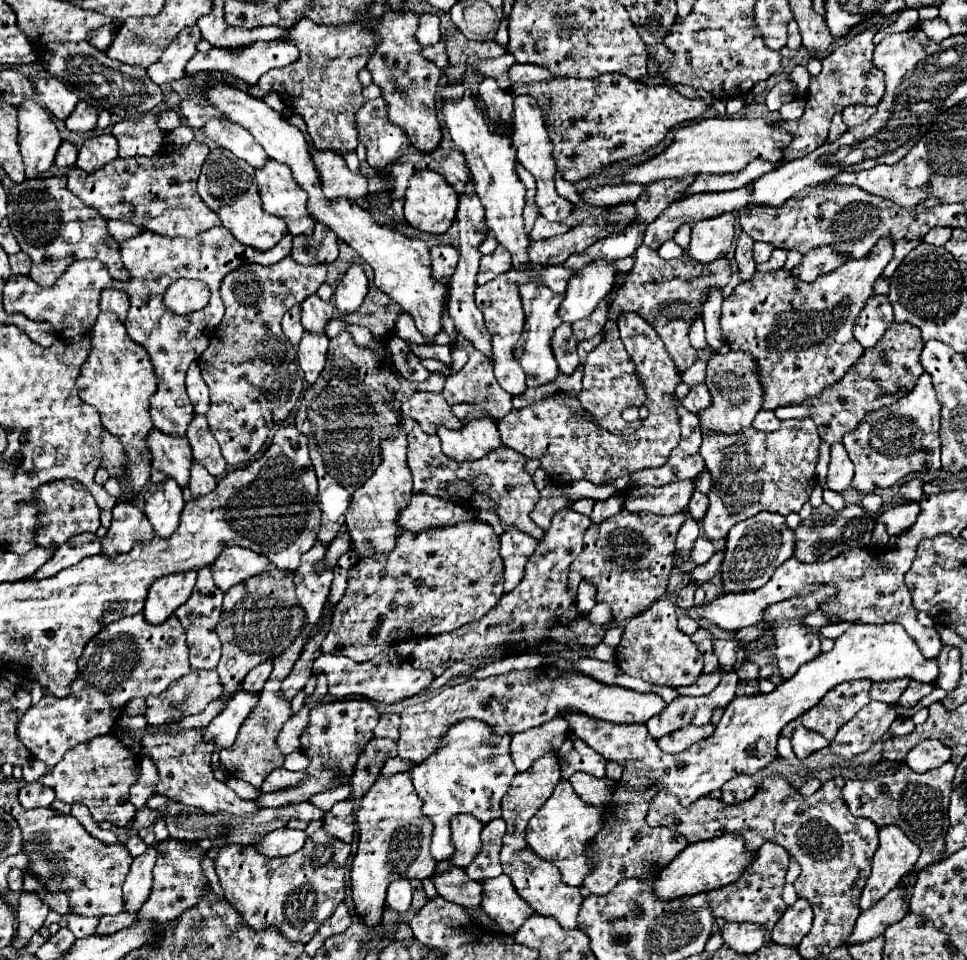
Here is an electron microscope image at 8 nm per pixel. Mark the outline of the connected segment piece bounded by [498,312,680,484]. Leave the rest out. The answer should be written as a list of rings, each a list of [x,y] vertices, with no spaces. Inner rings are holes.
[[[628,312],[628,320],[622,320],[622,340],[636,364],[636,376],[646,392],[648,406],[648,422],[642,422],[635,434],[615,436],[602,430],[584,418],[584,408],[576,396],[558,392],[534,402],[532,406],[512,410],[508,416],[504,416],[498,422],[502,444],[514,448],[526,458],[538,458],[546,474],[556,484],[570,484],[582,478],[594,484],[604,484],[614,478],[628,476],[636,470],[664,466],[670,452],[680,442],[678,416],[674,412],[674,406],[670,406],[670,396],[680,382],[680,374],[674,366],[674,360],[668,356],[660,336],[638,314]]]

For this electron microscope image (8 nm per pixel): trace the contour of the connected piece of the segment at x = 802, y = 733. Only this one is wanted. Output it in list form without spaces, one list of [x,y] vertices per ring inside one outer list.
[[[802,724],[796,726],[796,730],[794,730],[794,734],[792,734],[790,740],[792,740],[794,754],[796,754],[798,758],[806,758],[808,754],[812,754],[812,752],[816,752],[816,750],[820,750],[820,748],[826,748],[826,746],[830,744],[824,736],[820,736],[820,734],[814,732],[814,730],[804,728]]]

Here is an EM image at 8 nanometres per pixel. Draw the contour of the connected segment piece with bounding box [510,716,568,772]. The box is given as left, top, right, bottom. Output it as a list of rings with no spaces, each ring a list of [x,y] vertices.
[[[558,716],[538,728],[530,728],[526,732],[518,732],[518,736],[512,736],[510,754],[516,770],[526,772],[526,768],[538,756],[544,756],[546,752],[556,754],[566,734],[568,734],[568,722],[562,716]]]

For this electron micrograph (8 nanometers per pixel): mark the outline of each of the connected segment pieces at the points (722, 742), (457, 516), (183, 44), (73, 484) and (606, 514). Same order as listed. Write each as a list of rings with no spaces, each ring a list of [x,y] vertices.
[[[854,624],[840,638],[836,638],[830,652],[820,654],[810,664],[804,664],[796,676],[776,686],[774,692],[734,696],[724,708],[722,720],[716,724],[714,734],[698,744],[692,744],[686,752],[662,752],[644,724],[618,726],[628,732],[626,766],[622,778],[616,782],[610,804],[602,810],[604,828],[598,834],[598,840],[594,840],[594,844],[588,848],[596,866],[586,876],[584,886],[594,896],[606,896],[606,892],[610,892],[620,880],[660,872],[688,842],[682,834],[672,832],[666,826],[652,828],[646,824],[652,798],[660,792],[670,792],[678,796],[682,806],[690,806],[698,798],[708,796],[712,790],[722,788],[734,774],[754,774],[756,770],[764,768],[778,754],[776,740],[780,730],[818,704],[818,700],[834,686],[858,678],[868,678],[874,682],[890,682],[898,678],[934,682],[938,674],[938,660],[924,658],[918,644],[900,624]]]
[[[414,492],[396,522],[402,528],[420,532],[422,528],[458,524],[458,522],[466,522],[474,518],[476,518],[474,512],[470,512],[468,508],[460,504],[440,500],[438,496],[430,496],[426,492]]]
[[[186,26],[174,38],[174,42],[166,48],[166,52],[162,54],[162,58],[158,60],[158,64],[154,64],[154,66],[148,68],[150,80],[160,86],[160,84],[184,78],[186,62],[194,56],[196,44],[200,40],[202,40],[202,36],[200,36],[198,28],[196,26]]]
[[[66,478],[42,484],[34,490],[34,500],[40,522],[40,528],[36,530],[36,544],[62,544],[74,534],[96,532],[100,528],[100,508],[96,506],[90,492],[86,492],[86,488],[82,488],[82,484],[76,480]]]
[[[616,492],[606,500],[598,500],[594,504],[594,512],[590,516],[592,522],[602,522],[604,518],[609,518],[623,509],[624,494]]]

